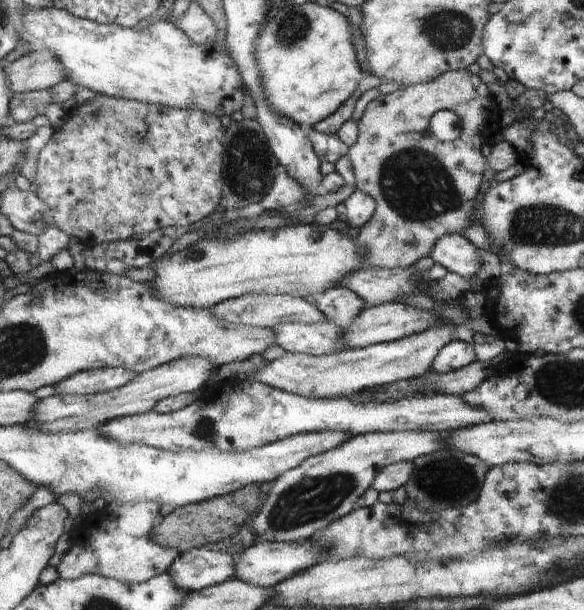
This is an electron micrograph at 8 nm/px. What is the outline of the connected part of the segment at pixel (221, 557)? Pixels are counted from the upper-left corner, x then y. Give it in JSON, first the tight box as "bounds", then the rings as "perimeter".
{"bounds":[169,547,237,593],"perimeter":[[[207,547],[194,548],[182,554],[169,569],[174,585],[182,588],[184,593],[226,582],[236,574],[237,555],[227,552],[214,552]]]}

